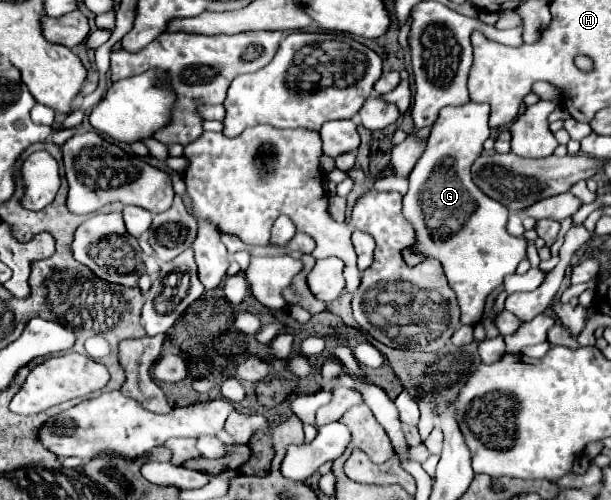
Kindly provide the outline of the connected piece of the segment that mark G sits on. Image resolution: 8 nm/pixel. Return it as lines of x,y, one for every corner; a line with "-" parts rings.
467,102
463,106
443,108
431,128
427,146
425,146
419,162
415,164
413,172
409,174
409,190
403,196
403,216
415,230
415,244
411,248
403,250
403,260
409,266
419,264
419,260
425,256
441,262
445,276
449,280
449,286
457,296
457,304
461,308
461,324
465,324
465,326
475,326
481,320
485,298
497,286
503,284
505,276
515,274
517,264
525,256
525,248
527,248
525,238
515,238
507,232
509,210
503,208
503,204
499,204
497,200
483,196
483,192
479,192
479,188
475,188
475,184
471,180
471,172
469,172
471,164
481,154
483,142
489,138
487,120
489,120
487,104

